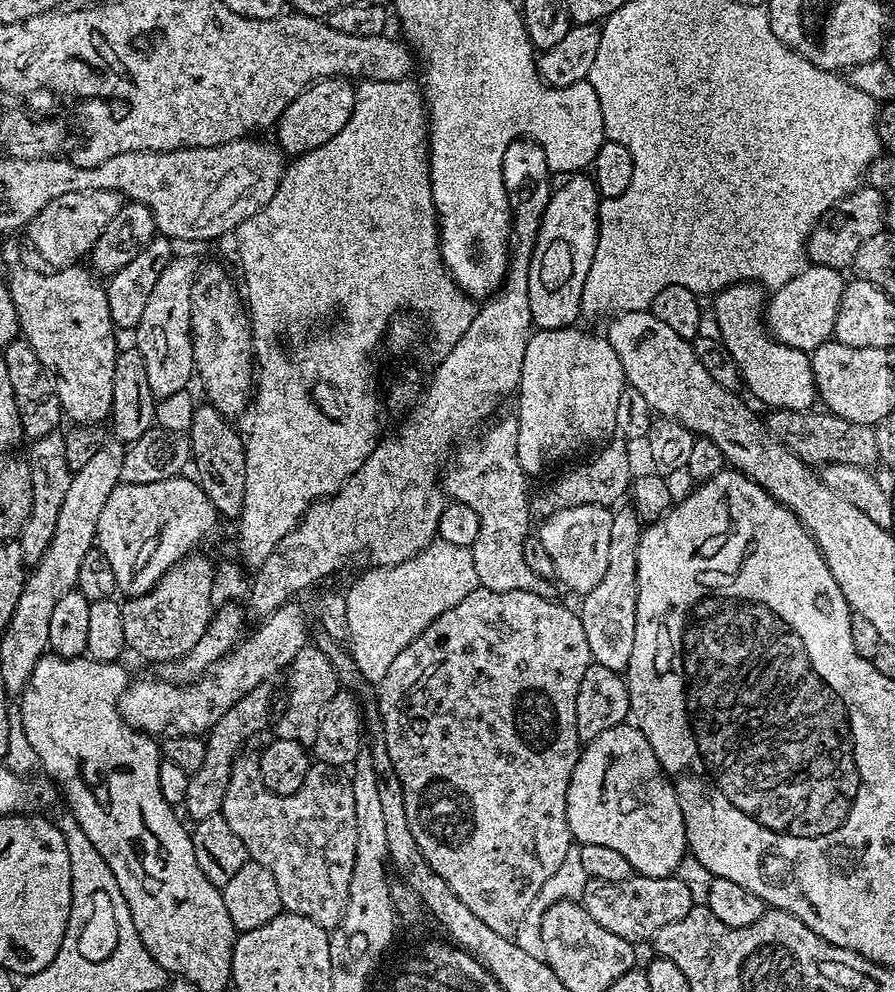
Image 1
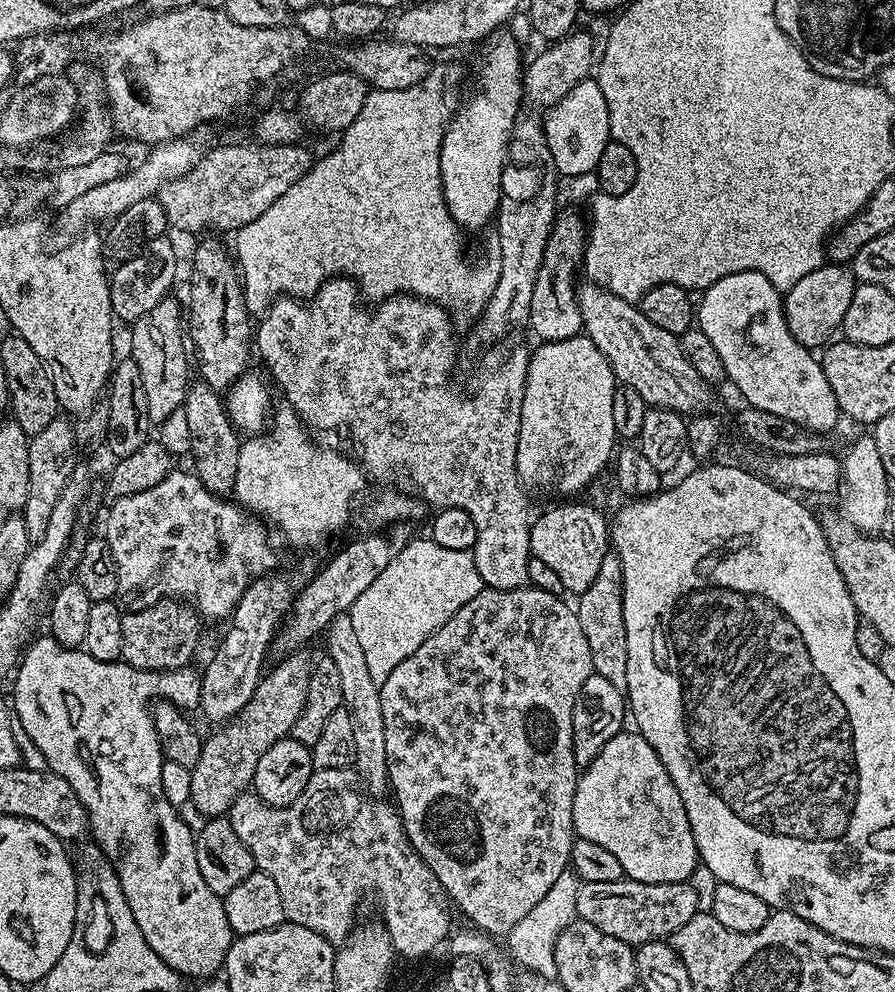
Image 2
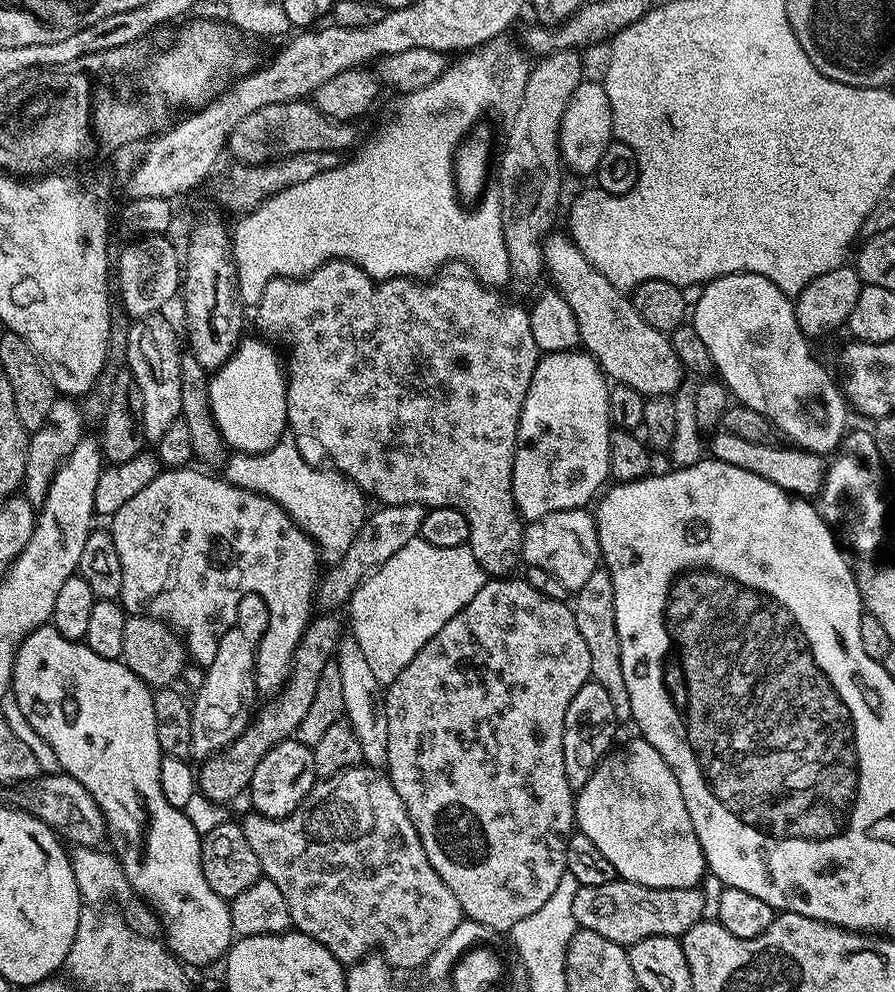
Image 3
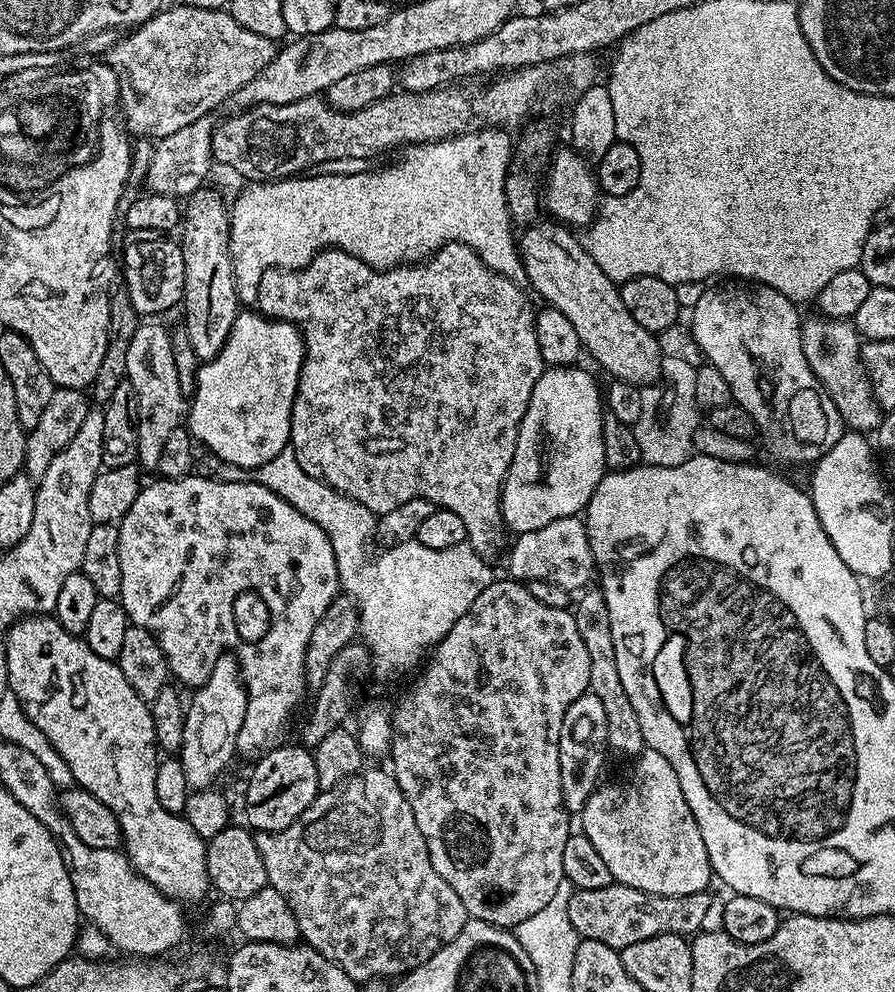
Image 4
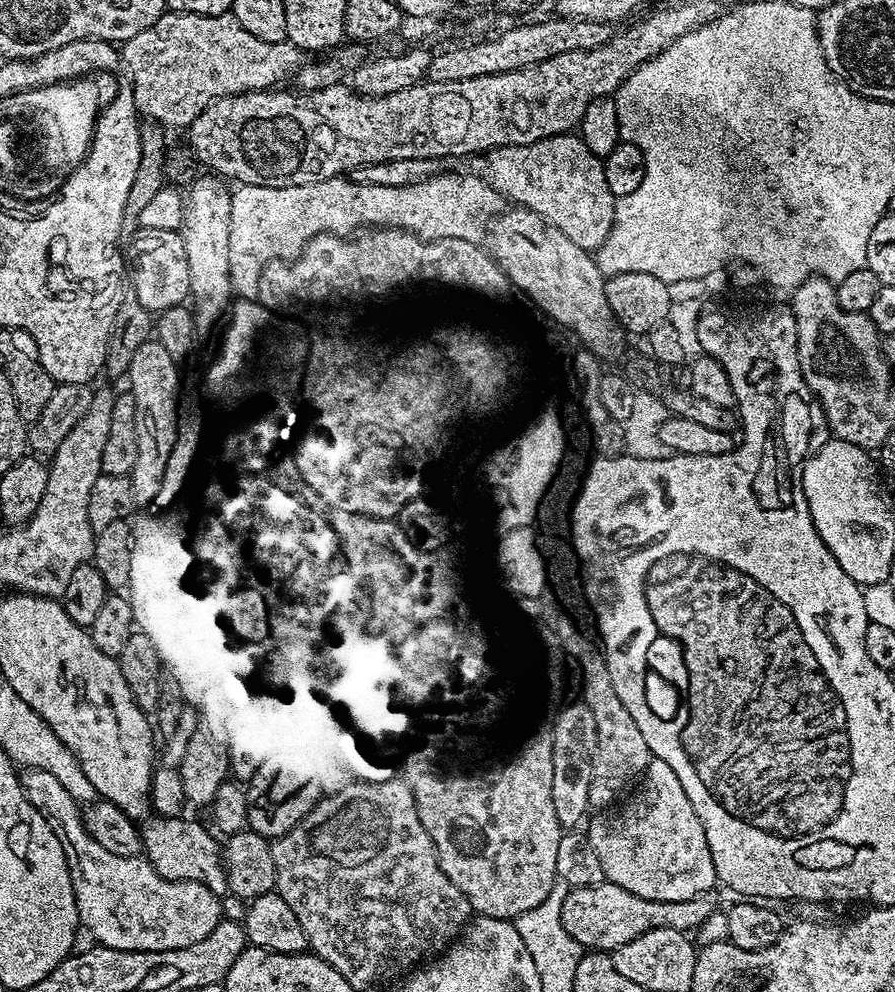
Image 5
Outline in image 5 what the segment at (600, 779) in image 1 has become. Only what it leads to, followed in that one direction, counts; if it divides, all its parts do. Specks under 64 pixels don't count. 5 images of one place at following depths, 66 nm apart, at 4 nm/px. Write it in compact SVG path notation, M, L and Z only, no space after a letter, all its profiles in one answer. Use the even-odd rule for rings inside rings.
M652 759L635 791L615 810L597 816L600 817L592 825L587 825L587 838L602 858L602 870L607 879L630 890L630 894L638 894L638 898L651 896L658 902L682 902L686 897L694 898L717 887L714 858L710 854L710 846L704 842L706 830L702 830L698 814L694 814L694 806L690 806L690 798L686 798L686 790L682 790L678 774L674 774L666 762Z

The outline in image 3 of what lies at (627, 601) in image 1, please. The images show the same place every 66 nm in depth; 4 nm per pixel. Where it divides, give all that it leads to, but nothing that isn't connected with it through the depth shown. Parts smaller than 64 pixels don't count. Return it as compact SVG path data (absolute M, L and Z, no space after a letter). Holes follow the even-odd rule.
M598 570L590 574L586 586L575 589L574 600L575 596L576 604L574 603L572 613L578 622L578 630L582 633L582 639L586 641L586 646L590 649L591 679L600 684L602 690L606 690L606 694L610 694L610 702L614 702L614 714L617 721L631 721L630 694L626 694L626 678L622 678L622 646L618 642L618 626L614 618L614 586L610 582L610 574L606 570Z

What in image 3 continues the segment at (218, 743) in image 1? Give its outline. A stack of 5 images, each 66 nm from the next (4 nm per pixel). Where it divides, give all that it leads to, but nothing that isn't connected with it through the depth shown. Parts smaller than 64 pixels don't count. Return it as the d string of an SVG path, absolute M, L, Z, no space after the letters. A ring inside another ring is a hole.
M316 614L309 620L306 630L302 634L302 638L298 642L298 646L292 651L292 667L288 673L288 680L283 688L279 689L271 697L272 700L260 713L256 716L256 721L249 723L245 727L244 732L231 745L222 749L216 755L205 759L198 768L198 792L204 795L211 802L231 805L231 800L236 800L240 795L249 791L252 779L254 778L254 770L258 770L258 762L262 762L262 758L266 758L269 750L279 744L282 740L295 737L298 726L302 726L302 718L306 718L310 705L314 703L314 694L318 691L318 678L322 678L322 674L329 671L330 665L333 663L336 651L341 640L346 635L346 624L339 620L336 614Z

